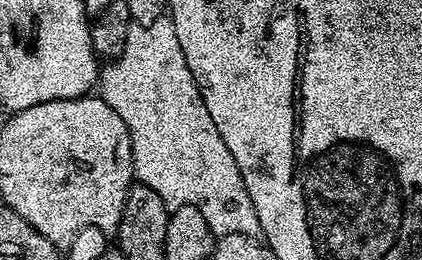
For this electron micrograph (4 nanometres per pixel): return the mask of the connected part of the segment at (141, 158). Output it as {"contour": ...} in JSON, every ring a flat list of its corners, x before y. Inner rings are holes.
{"contour":[[161,16,149,26,133,25,132,29,128,31,126,44,122,48,119,58,105,66,108,67,105,70,103,67,102,73,98,78,98,94,99,97,104,99,106,104,110,104,110,108,114,108,114,112,118,112,118,116,122,116,122,120,130,132,132,137,132,168,135,177,143,185,154,188,154,192,158,192,158,196,162,196,162,200,170,208,177,206,193,206,198,208,198,212,202,212,202,216,206,216,206,224,210,224,212,233,217,236,241,234,251,238,260,238,258,212,254,212,254,204,250,200,250,192,246,192,246,184,238,172,238,164,234,164,234,156,230,156,230,148,226,148,222,136,218,136,218,128,214,128,214,120,210,120,210,112,206,112,206,104,202,100,200,89,196,87,194,76,186,64,186,56,182,52,182,44,178,44,178,32,174,32,174,24,171,17]]}

